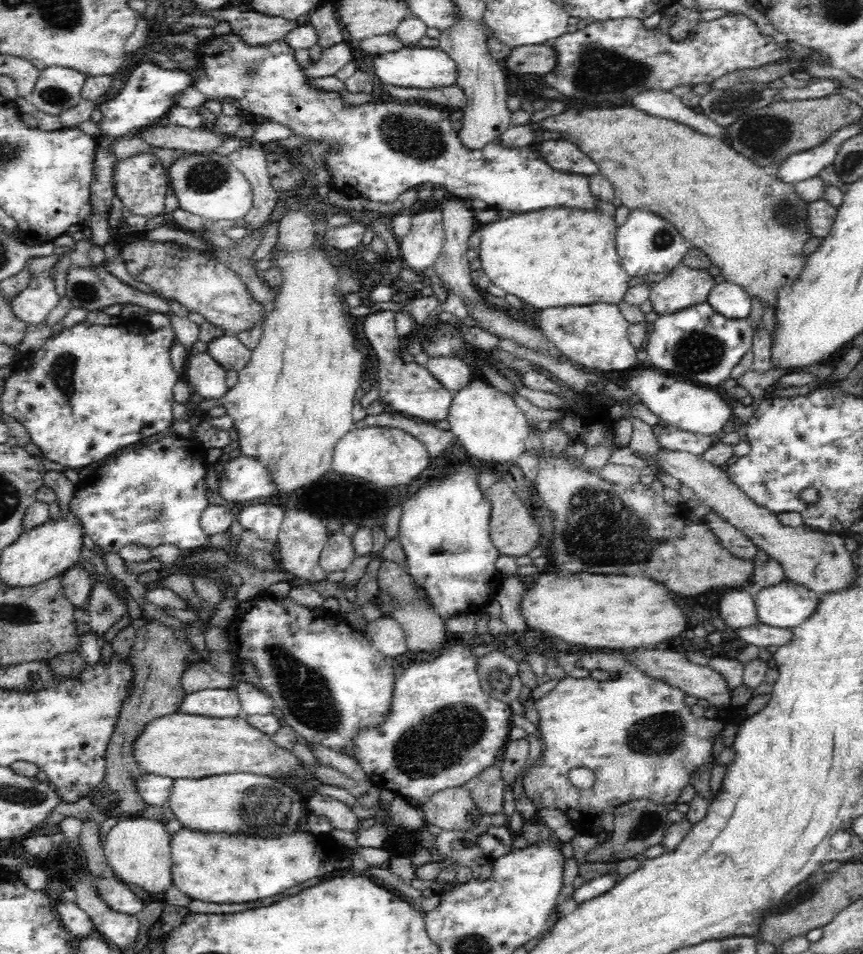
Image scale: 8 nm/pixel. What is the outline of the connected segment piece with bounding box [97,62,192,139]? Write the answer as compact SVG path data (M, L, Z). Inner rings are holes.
M142 62L140 66L134 68L134 72L130 74L120 94L114 100L108 100L99 105L102 119L97 123L101 136L112 139L118 136L134 135L134 132L146 126L156 125L160 118L166 117L168 112L176 106L182 90L191 84L192 78L186 71L170 71L158 68L150 62Z

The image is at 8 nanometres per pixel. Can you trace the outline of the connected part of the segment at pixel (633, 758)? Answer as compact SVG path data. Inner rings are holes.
M600 650L581 655L578 667L589 671L604 670L618 676L608 680L566 676L548 694L535 701L539 714L536 730L542 736L545 750L534 766L526 771L522 784L536 810L541 808L538 812L546 813L549 806L558 808L568 816L577 831L590 832L601 839L607 839L614 830L613 812L625 802L642 798L662 805L676 802L684 786L688 786L692 772L713 759L713 737L720 734L724 724L715 718L692 715L690 707L684 703L686 691L672 686L664 679L648 675L635 666L629 656L622 658L620 650ZM582 767L594 771L596 782L590 790L576 788L568 779L568 772L572 768Z

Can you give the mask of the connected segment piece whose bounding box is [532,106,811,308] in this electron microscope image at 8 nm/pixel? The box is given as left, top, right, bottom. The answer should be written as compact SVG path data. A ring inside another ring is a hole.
M622 106L622 108L582 108L582 110L568 108L566 112L556 114L556 116L543 116L540 122L532 124L532 127L540 133L544 130L560 132L562 138L566 138L566 141L578 146L598 166L597 175L604 176L612 184L615 197L622 202L622 205L624 204L630 211L637 208L647 208L657 215L662 215L668 219L668 222L671 222L676 227L676 230L687 239L689 248L699 248L704 254L707 254L713 264L718 266L726 281L738 283L747 291L751 299L759 298L762 306L770 304L770 308L775 308L776 302L778 302L778 290L796 279L796 272L799 275L801 266L806 259L806 256L802 254L802 248L804 248L804 244L811 238L810 225L808 225L808 202L796 193L794 185L778 180L768 168L760 167L743 154L736 152L726 140L702 134L700 131L672 119L648 116L648 114L644 114L644 112L636 110L636 108L630 108L630 106Z

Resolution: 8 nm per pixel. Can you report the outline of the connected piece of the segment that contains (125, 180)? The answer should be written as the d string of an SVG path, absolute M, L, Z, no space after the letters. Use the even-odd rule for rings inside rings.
M140 152L124 160L116 160L113 179L112 190L123 202L126 213L146 216L148 219L162 213L169 183L168 170L151 152Z

